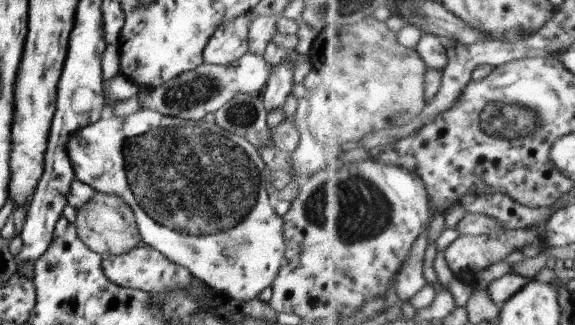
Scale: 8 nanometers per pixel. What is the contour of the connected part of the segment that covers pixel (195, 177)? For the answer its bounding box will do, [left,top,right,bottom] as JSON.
[66,109,285,302]

